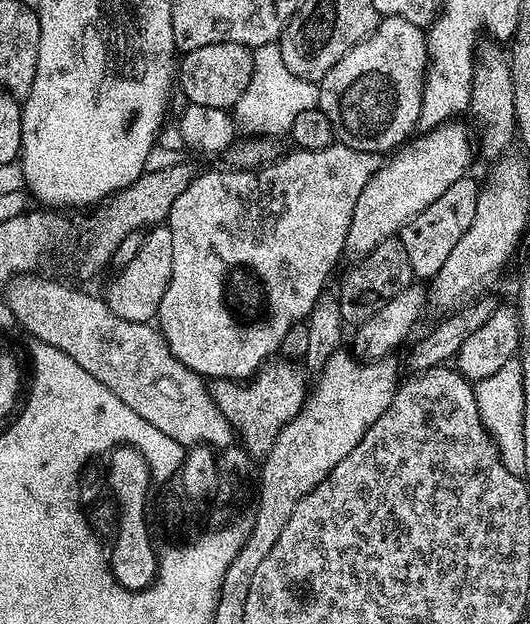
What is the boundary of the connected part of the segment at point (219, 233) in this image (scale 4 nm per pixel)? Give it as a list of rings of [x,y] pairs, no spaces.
[[[336,143],[321,151],[291,151],[288,157],[287,154],[280,156],[278,161],[272,161],[270,165],[264,165],[261,169],[222,168],[211,169],[208,173],[200,172],[194,177],[189,187],[185,187],[185,191],[177,195],[177,203],[173,203],[171,213],[167,216],[165,225],[173,235],[173,271],[165,287],[165,295],[161,295],[157,328],[166,339],[173,356],[185,363],[185,367],[189,367],[204,379],[223,378],[232,383],[239,383],[255,377],[257,372],[280,352],[289,329],[294,324],[306,322],[314,304],[324,294],[327,276],[334,271],[339,257],[344,256],[345,235],[353,219],[353,207],[361,191],[365,191],[365,183],[369,183],[371,175],[381,168],[381,157],[377,153],[362,153],[359,149]]]

